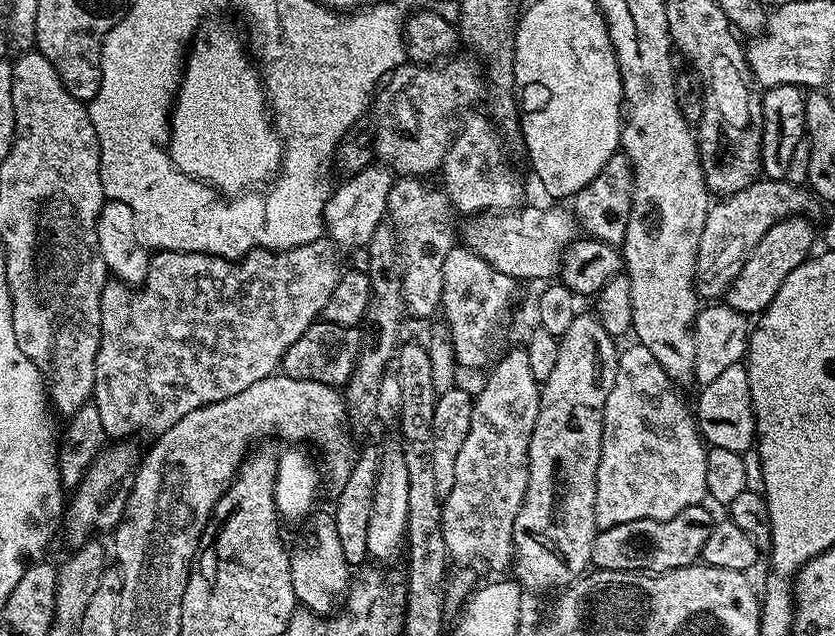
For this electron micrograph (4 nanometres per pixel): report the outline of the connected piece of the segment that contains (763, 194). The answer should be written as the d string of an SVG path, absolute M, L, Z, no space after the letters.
M757 178L750 186L738 190L733 196L717 199L709 207L706 214L706 226L702 226L702 242L698 242L697 297L704 299L705 296L704 300L708 302L723 297L762 237L786 218L812 214L808 212L814 211L816 204L818 205L817 197L807 187L792 185L785 179L767 178Z

